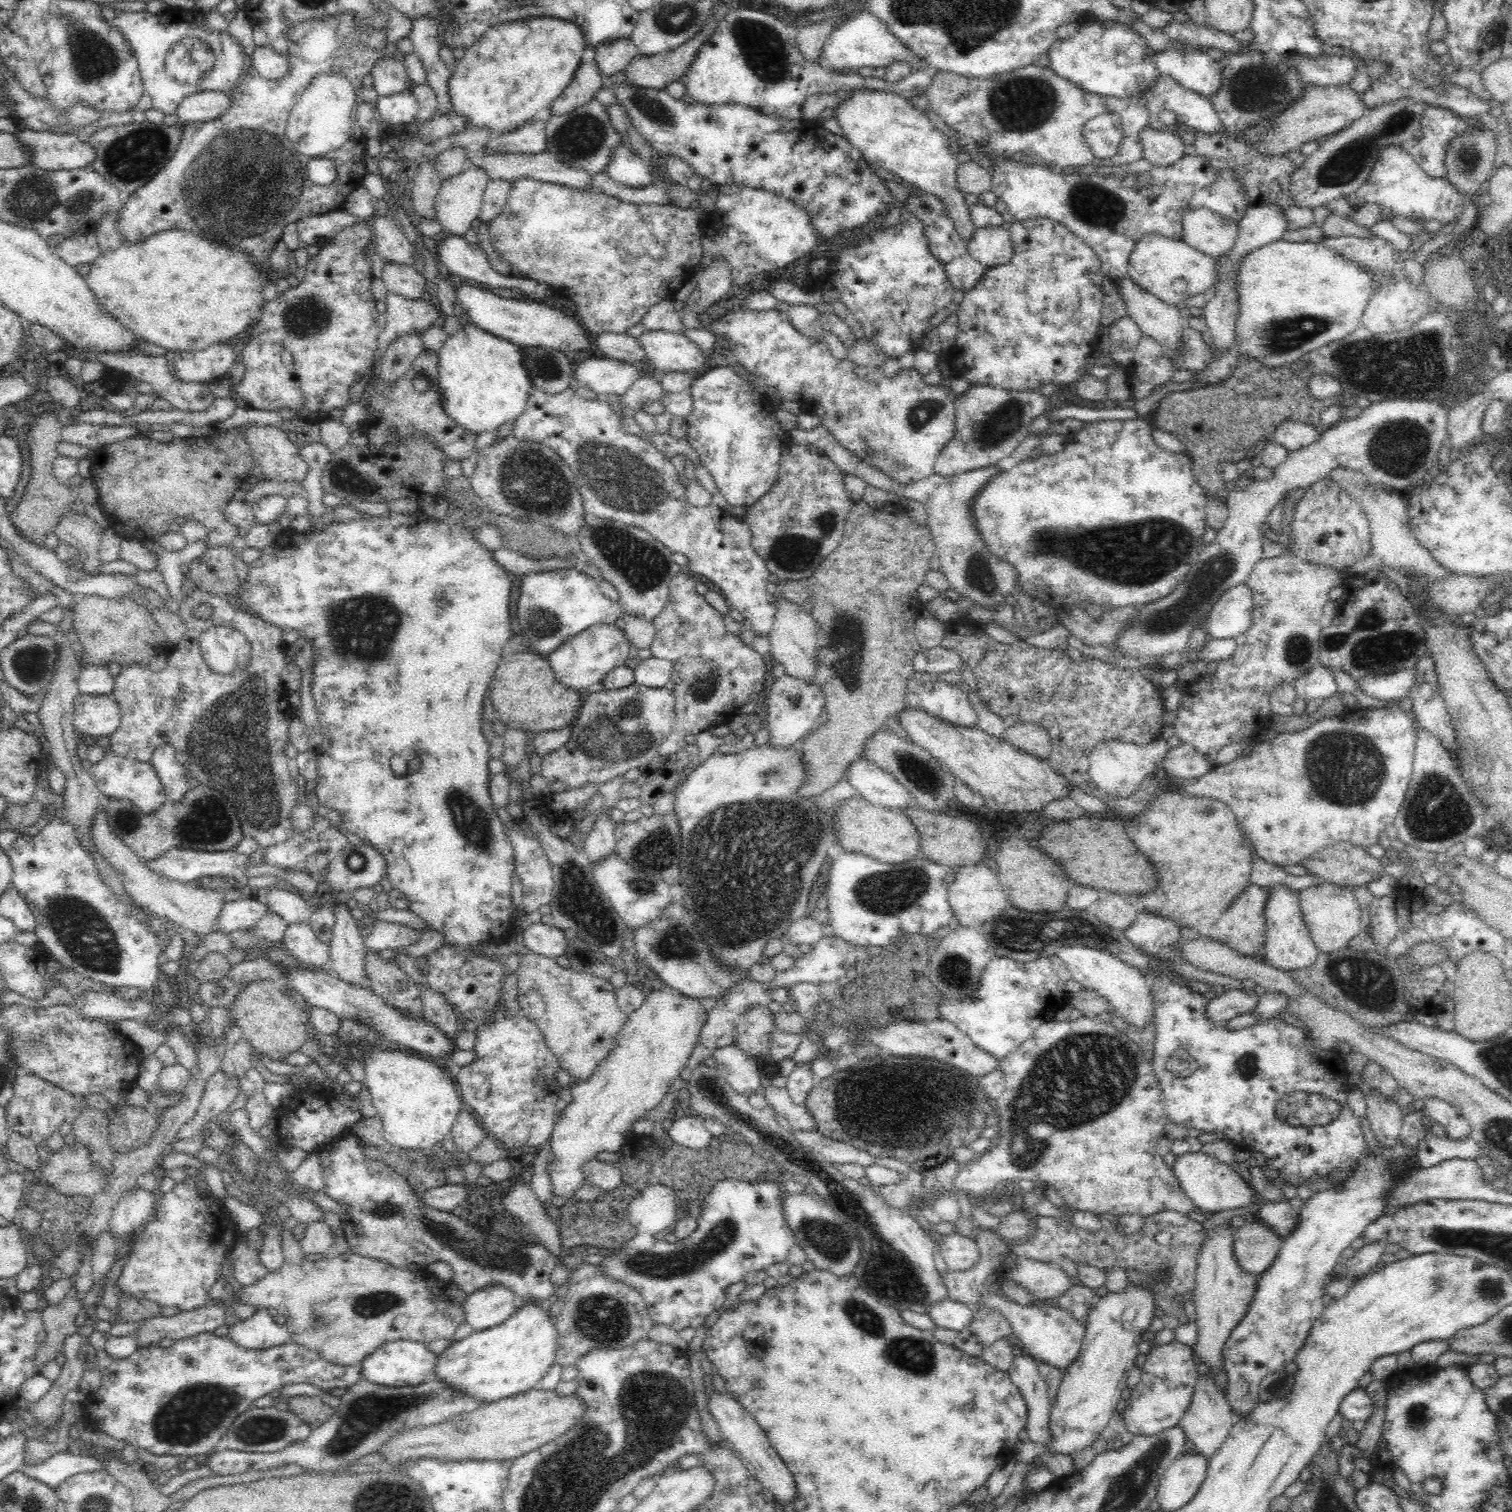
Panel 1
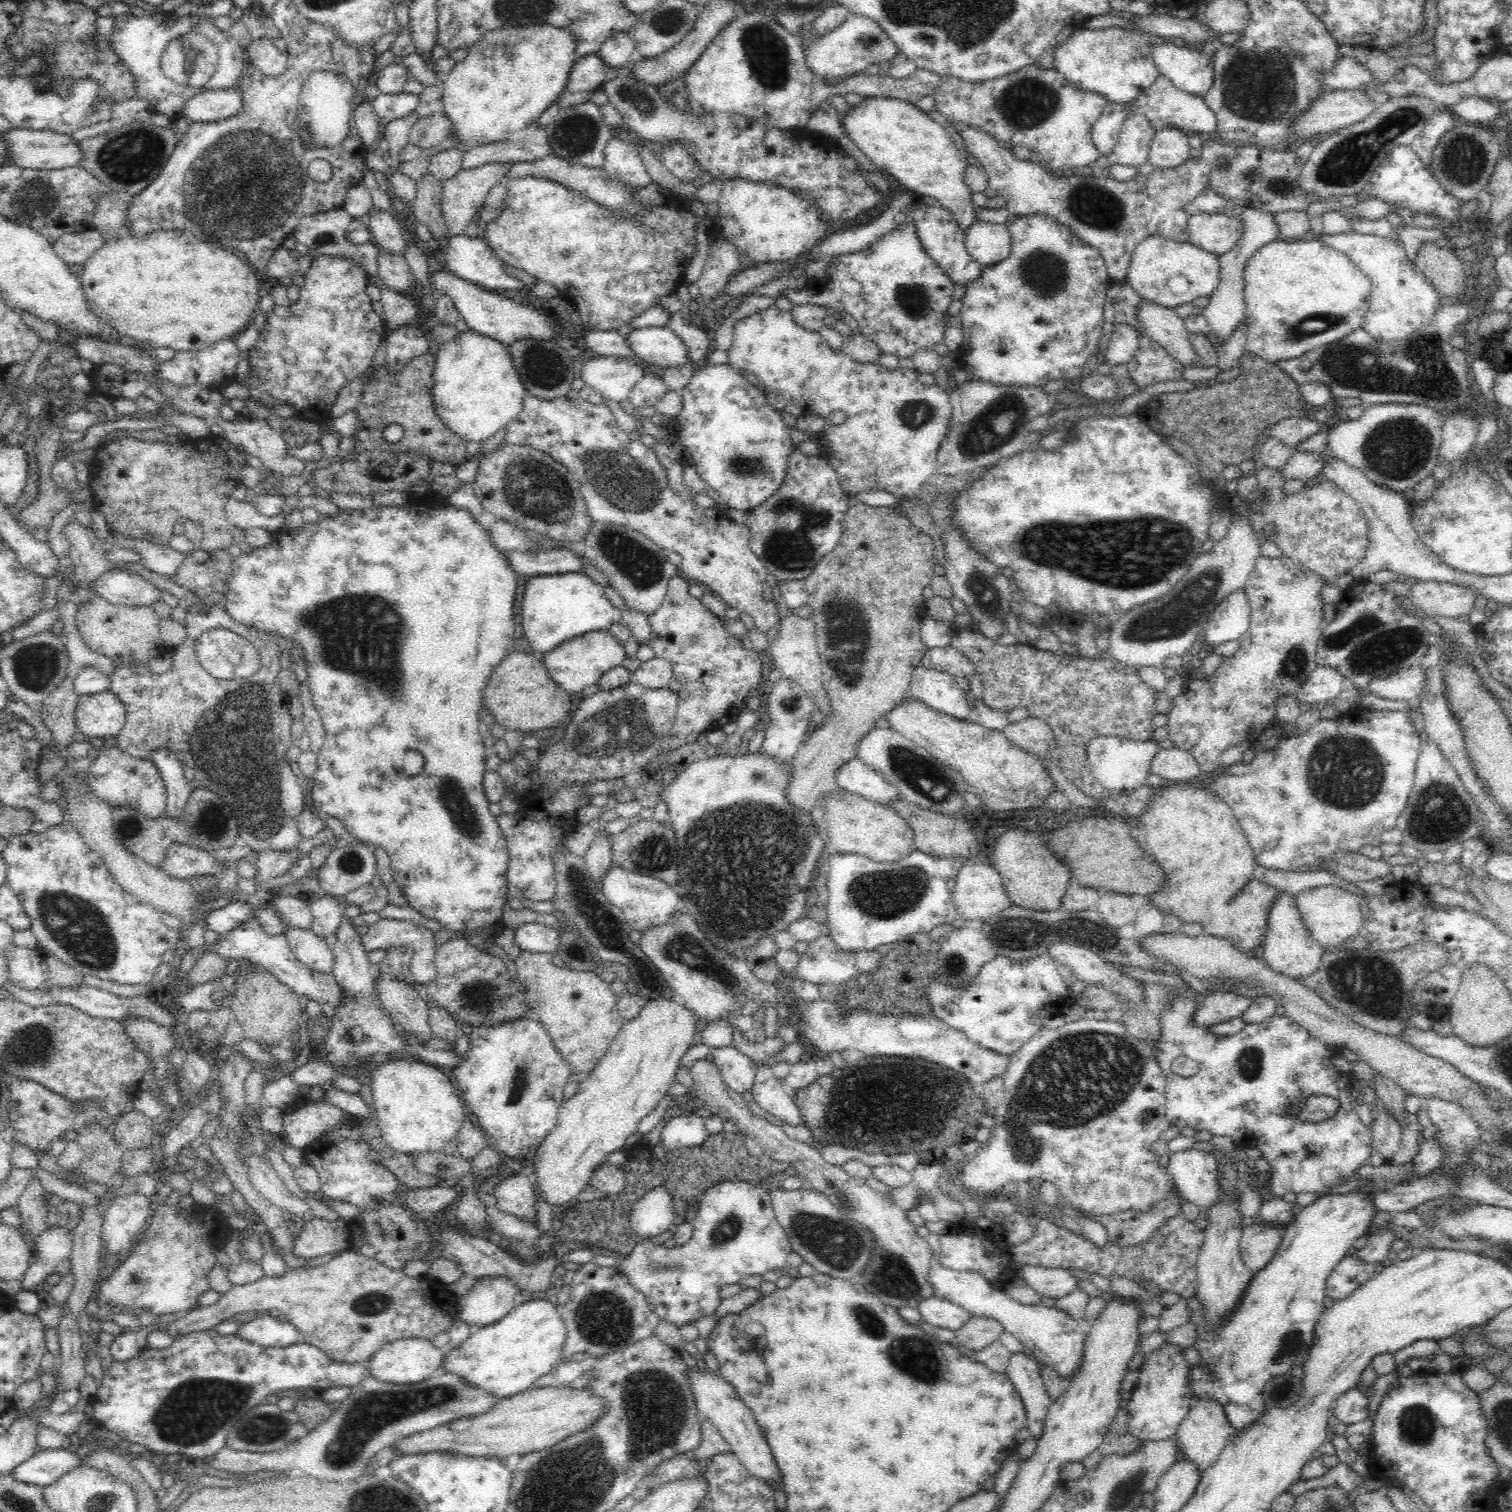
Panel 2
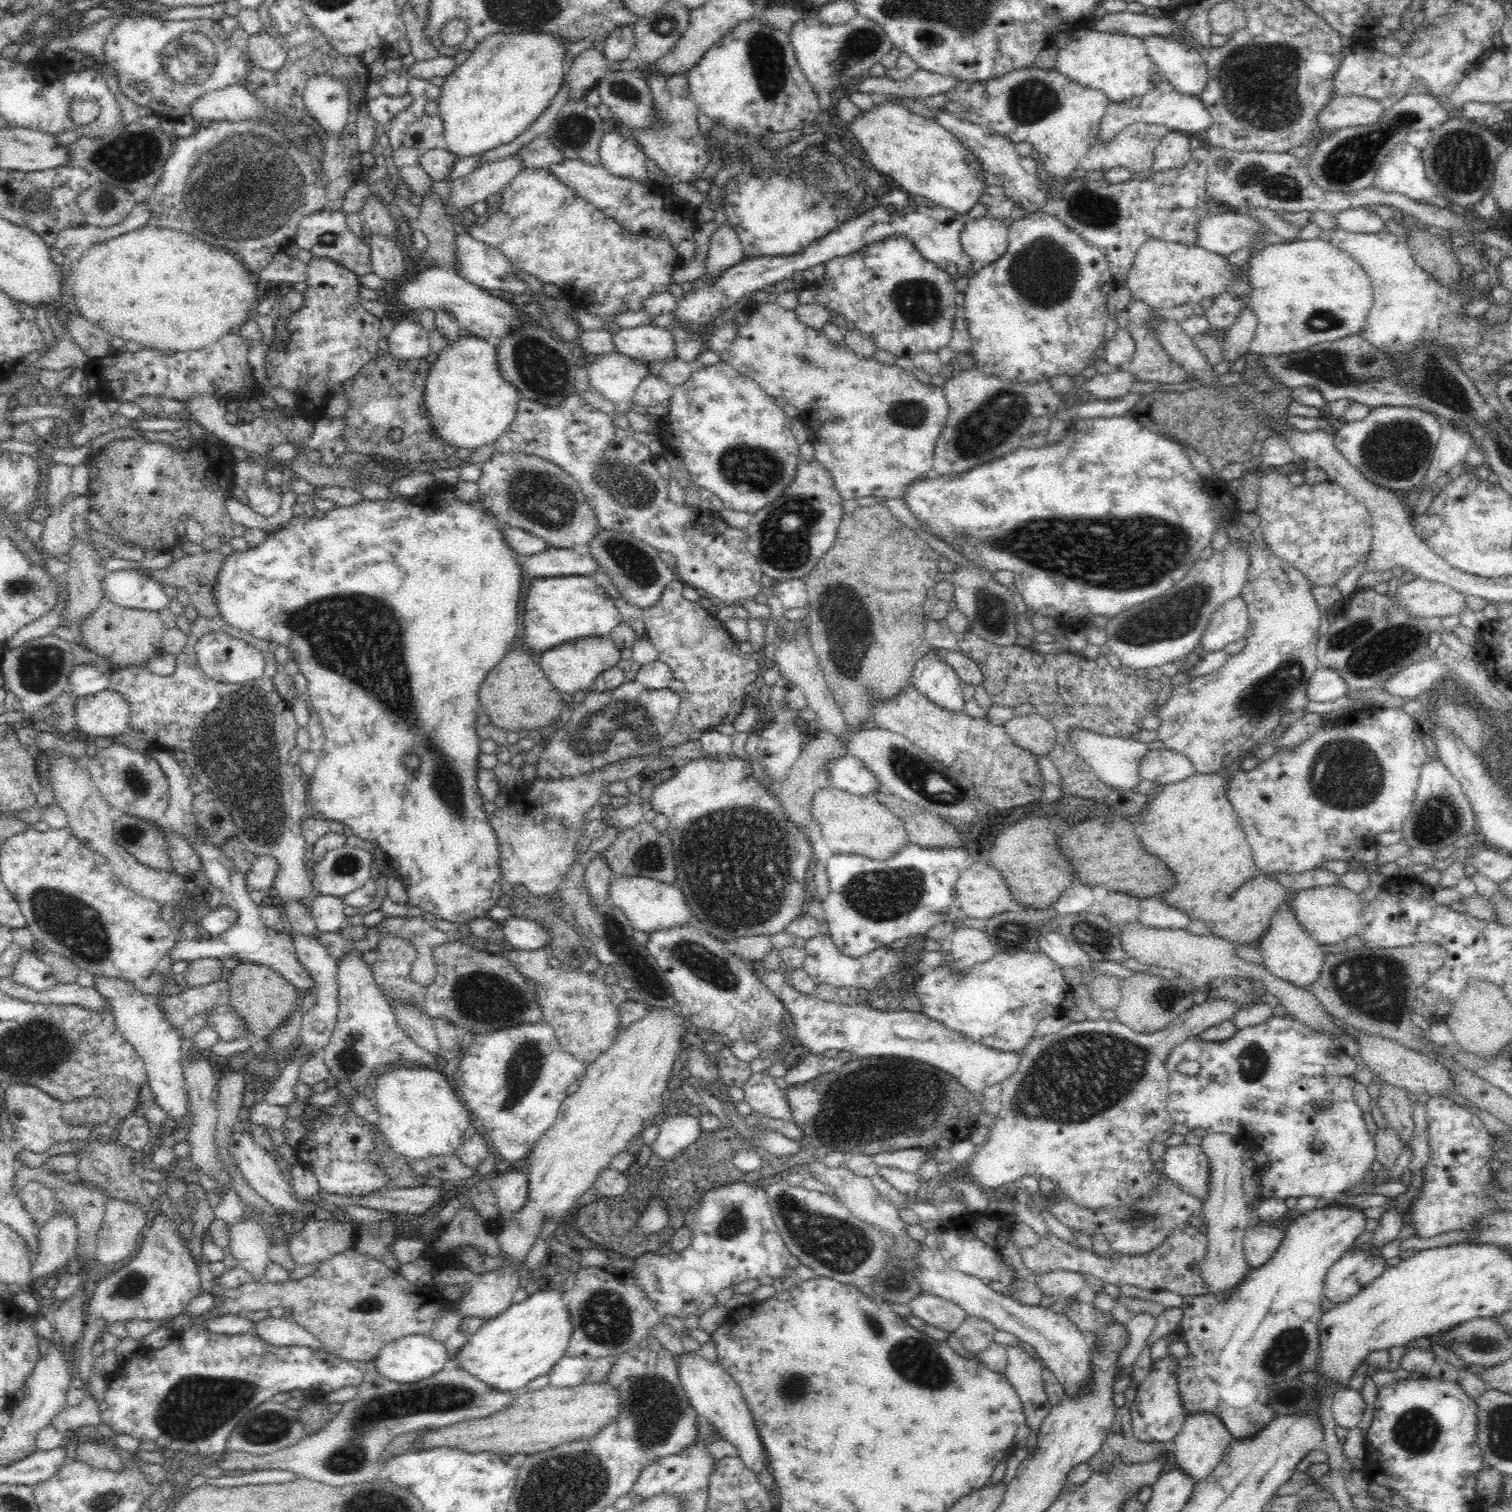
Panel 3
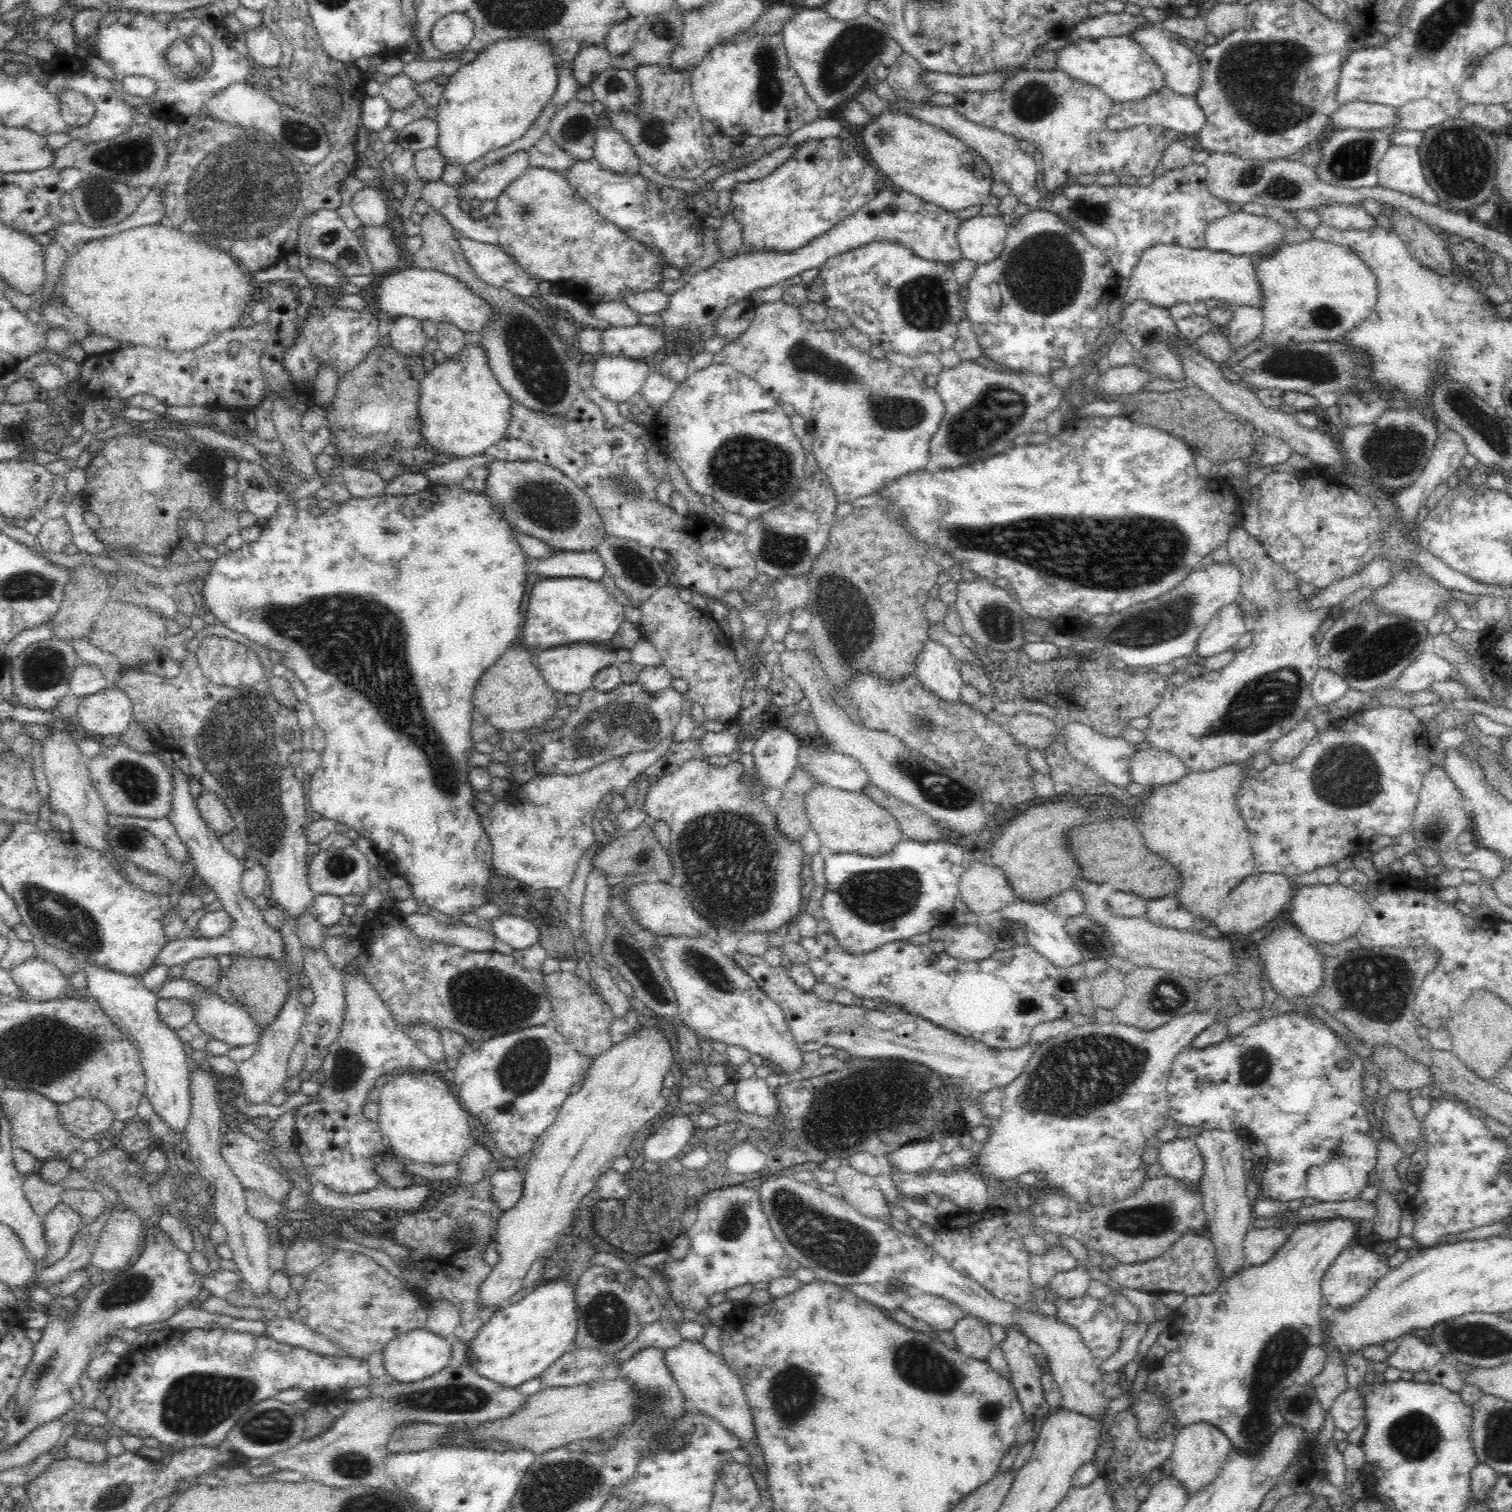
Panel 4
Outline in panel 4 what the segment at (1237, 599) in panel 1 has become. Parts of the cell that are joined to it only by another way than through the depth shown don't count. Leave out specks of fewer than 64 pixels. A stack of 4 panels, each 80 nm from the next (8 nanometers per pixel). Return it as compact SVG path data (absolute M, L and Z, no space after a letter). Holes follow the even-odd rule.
M1232 603L1220 608L1202 630L1194 654L1206 660L1235 647L1249 627L1243 611Z

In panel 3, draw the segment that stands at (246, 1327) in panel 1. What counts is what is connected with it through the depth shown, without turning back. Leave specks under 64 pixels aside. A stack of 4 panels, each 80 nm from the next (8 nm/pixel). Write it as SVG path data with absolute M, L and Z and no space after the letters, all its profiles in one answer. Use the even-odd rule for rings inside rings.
M271 1316L257 1322L250 1333L274 1346L308 1346L316 1351L325 1351L322 1343L304 1326L283 1316Z

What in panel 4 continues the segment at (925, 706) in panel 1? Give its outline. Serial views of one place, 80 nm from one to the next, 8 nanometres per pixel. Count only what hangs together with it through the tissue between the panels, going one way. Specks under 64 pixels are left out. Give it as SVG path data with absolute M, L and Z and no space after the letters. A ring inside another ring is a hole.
M928 638L914 666L914 676L924 688L948 702L958 700L965 684L957 660L946 646Z

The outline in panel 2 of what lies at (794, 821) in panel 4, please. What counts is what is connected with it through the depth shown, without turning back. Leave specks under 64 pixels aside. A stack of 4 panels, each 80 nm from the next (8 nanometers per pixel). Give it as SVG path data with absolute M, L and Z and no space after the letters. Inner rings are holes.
M860 502L855 506L850 507L845 514L845 519L842 526L842 534L838 542L838 546L832 549L832 552L824 554L820 562L814 567L812 574L808 575L803 580L804 589L809 595L809 602L807 605L812 609L811 620L814 622L816 632L815 640L817 641L817 655L821 659L821 669L823 670L823 689L827 692L827 699L832 708L832 718L825 721L818 727L814 727L806 735L805 741L800 745L796 756L792 759L790 769L792 769L792 778L788 780L788 786L784 790L786 801L792 805L793 810L804 810L804 813L810 815L814 804L818 798L830 790L837 788L836 786L836 770L848 762L850 758L856 757L856 746L860 742L860 738L865 736L866 732L870 731L873 727L881 724L883 717L890 713L896 706L900 704L903 699L908 696L909 684L916 668L920 665L924 654L926 654L928 647L921 639L921 623L920 607L925 603L923 591L925 587L932 584L934 580L934 544L930 539L930 535L922 533L918 527L915 527L907 515L903 512L897 512L890 506L874 507L867 503Z

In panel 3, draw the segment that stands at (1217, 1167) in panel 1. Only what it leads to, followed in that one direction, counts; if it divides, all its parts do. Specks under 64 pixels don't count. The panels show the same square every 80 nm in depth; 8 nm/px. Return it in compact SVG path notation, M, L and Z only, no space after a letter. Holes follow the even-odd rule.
M1186 1143L1168 1146L1162 1156L1164 1174L1186 1194L1190 1194L1200 1201L1206 1199L1208 1178L1208 1157L1200 1145L1192 1146Z

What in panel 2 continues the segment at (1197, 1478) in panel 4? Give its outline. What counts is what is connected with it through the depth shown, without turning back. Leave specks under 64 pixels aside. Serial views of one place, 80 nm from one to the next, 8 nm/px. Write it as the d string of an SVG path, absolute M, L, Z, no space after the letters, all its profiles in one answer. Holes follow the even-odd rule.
M1200 1399L1179 1424L1175 1434L1176 1441L1178 1441L1178 1451L1182 1452L1184 1461L1194 1463L1200 1473L1218 1458L1218 1455L1226 1446L1228 1438L1233 1433L1232 1425L1228 1423L1226 1418L1226 1413L1224 1413L1220 1403L1214 1401L1214 1399Z

